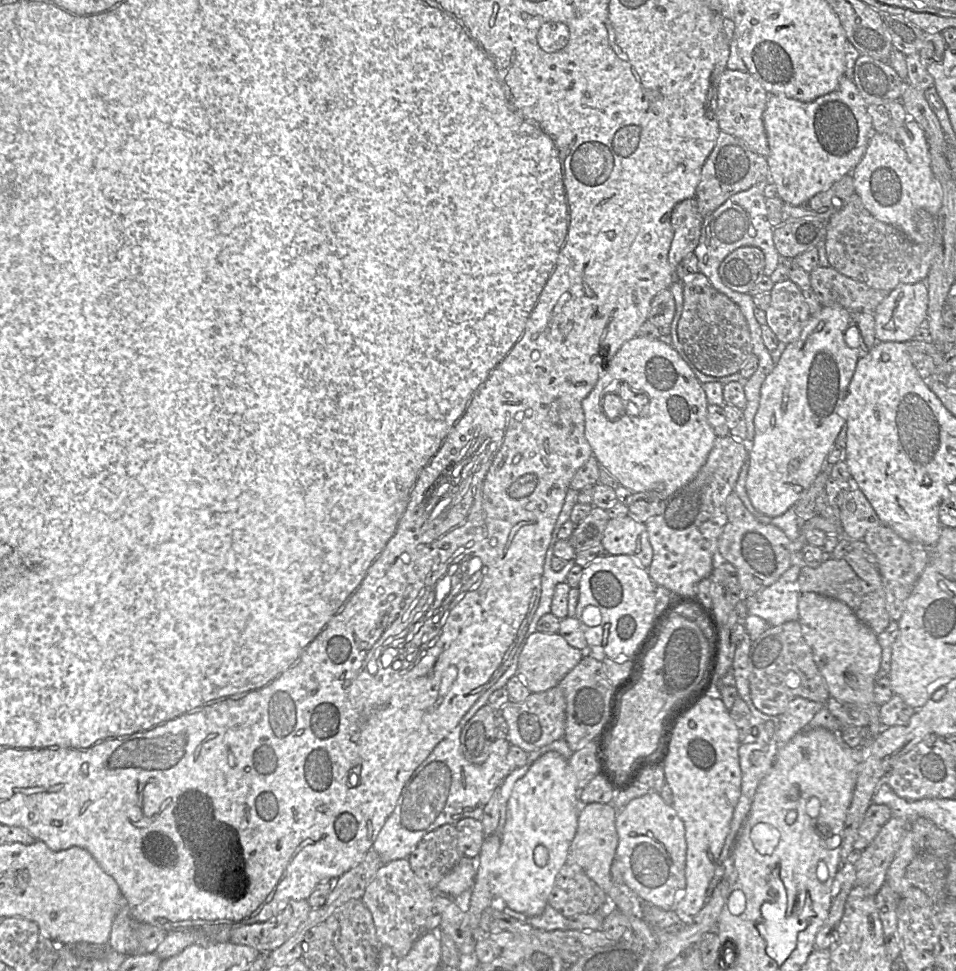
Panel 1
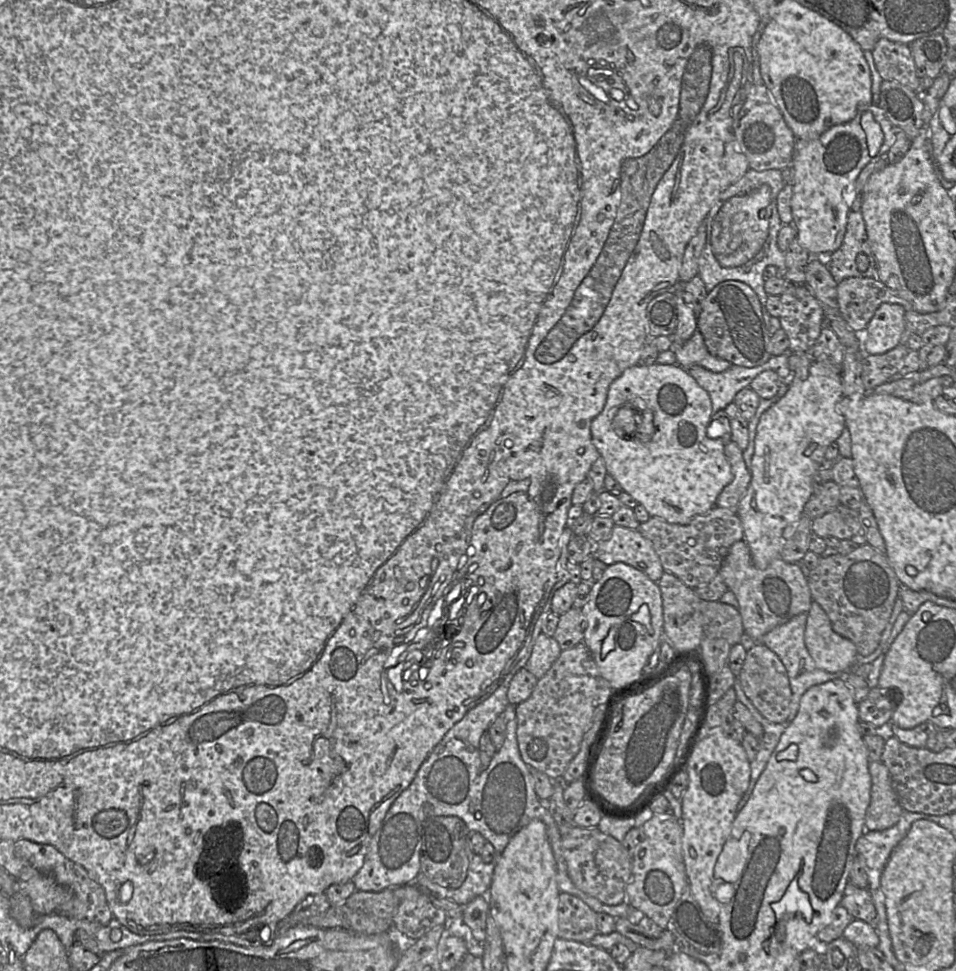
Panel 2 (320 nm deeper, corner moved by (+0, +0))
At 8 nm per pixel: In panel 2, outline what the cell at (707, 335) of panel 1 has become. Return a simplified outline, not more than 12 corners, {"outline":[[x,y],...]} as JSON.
{"outline":[[724,281],[697,329],[709,353],[753,368],[772,357],[755,291]]}

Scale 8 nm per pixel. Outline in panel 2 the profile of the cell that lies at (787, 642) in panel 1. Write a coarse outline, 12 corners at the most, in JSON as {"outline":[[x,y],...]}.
{"outline":[[757,643],[737,677],[765,719],[787,720],[791,688],[775,652]]}

